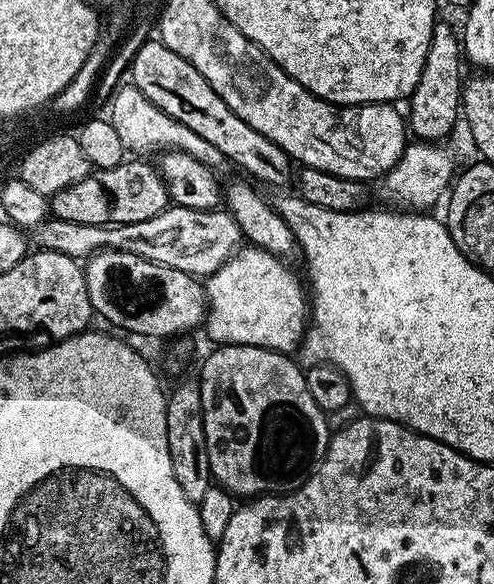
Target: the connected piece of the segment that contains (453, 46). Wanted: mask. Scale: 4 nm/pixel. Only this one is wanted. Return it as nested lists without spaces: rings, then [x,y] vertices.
[[[443,22],[435,23],[432,30],[432,42],[428,46],[428,58],[424,60],[424,71],[420,74],[420,82],[416,82],[416,90],[408,97],[408,128],[414,132],[419,141],[442,142],[445,136],[460,124],[462,107],[462,90],[464,75],[464,53],[459,33],[454,33]]]

